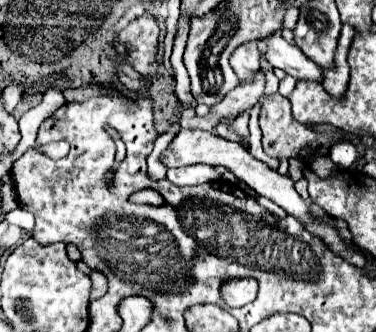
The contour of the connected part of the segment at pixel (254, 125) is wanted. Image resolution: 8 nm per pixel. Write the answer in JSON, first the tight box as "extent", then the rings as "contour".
{"extent":[247,102,279,170],"contour":[[[261,102],[257,103],[250,110],[250,120],[249,120],[249,132],[250,136],[247,140],[247,149],[252,154],[253,157],[265,162],[270,168],[277,170],[279,167],[279,161],[275,158],[268,156],[262,146],[261,146],[261,130],[259,128],[259,113],[261,111]]]}

